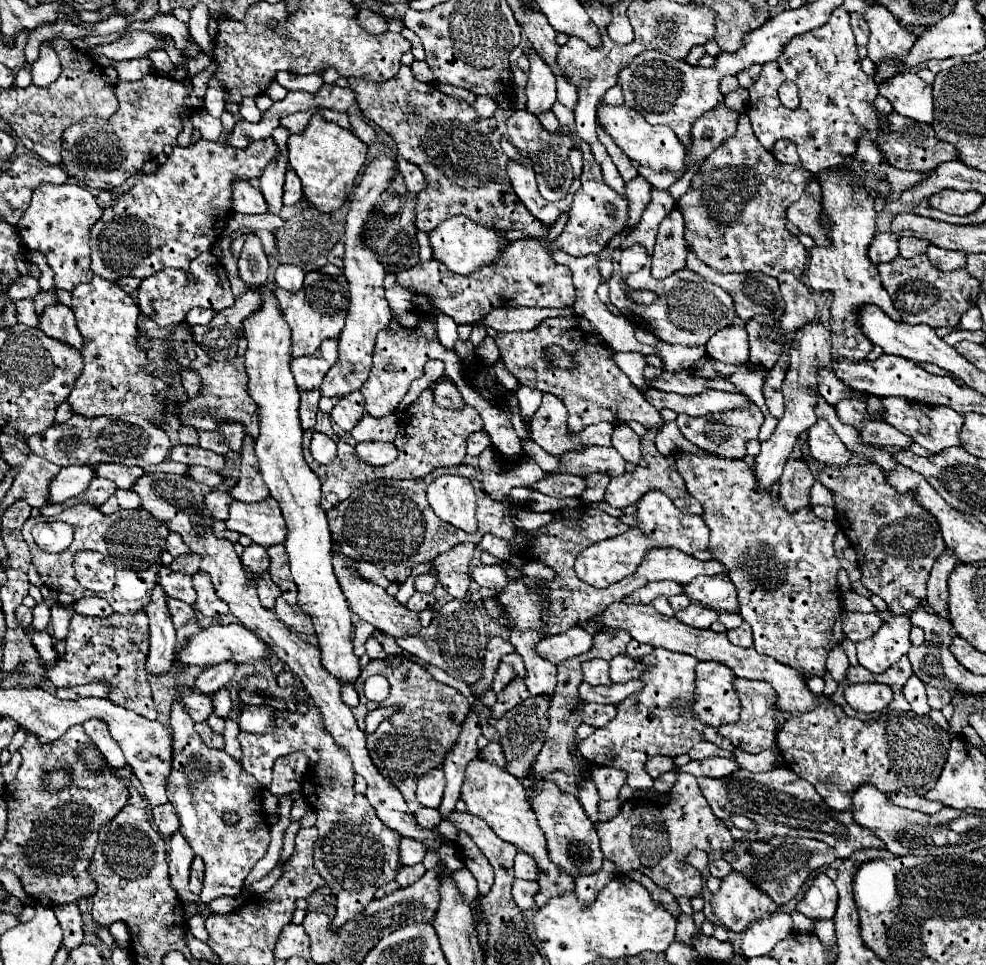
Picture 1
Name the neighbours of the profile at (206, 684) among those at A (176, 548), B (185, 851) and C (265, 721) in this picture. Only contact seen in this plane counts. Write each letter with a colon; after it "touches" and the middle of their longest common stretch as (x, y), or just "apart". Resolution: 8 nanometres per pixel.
A: apart
B: apart
C: apart

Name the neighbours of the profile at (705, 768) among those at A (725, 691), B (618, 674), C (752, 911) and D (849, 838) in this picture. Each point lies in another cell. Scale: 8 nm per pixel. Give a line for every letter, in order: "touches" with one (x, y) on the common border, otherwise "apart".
A: apart
B: apart
C: apart
D: touches (719, 777)

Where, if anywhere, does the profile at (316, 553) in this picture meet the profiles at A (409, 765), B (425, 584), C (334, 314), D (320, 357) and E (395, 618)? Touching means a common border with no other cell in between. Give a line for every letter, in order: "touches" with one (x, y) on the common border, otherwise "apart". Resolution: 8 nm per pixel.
A: touches (358, 676)
B: apart
C: touches (285, 320)
D: touches (293, 375)
E: touches (337, 579)

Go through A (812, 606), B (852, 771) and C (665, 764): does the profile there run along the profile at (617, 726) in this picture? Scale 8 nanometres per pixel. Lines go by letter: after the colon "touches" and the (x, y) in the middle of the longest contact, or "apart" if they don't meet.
A: apart
B: touches (677, 651)
C: touches (653, 757)

